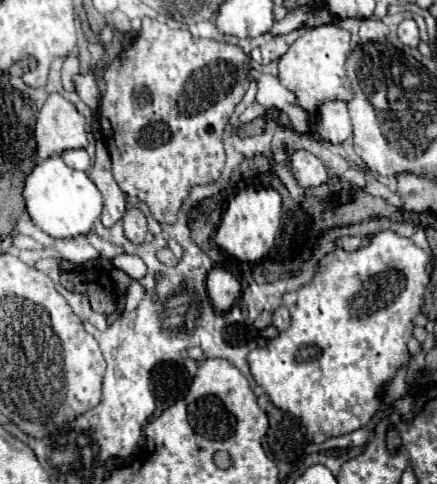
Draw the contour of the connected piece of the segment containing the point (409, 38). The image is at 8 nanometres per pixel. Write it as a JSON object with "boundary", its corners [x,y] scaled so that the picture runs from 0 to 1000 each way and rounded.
{"boundary":[[[931,35],[931,39],[922,39],[918,48],[913,48],[913,81],[927,89],[927,93],[936,93],[936,97],[954,97],[959,93],[959,56],[954,56],[954,48],[950,48],[950,39],[941,39],[941,35]]]}

